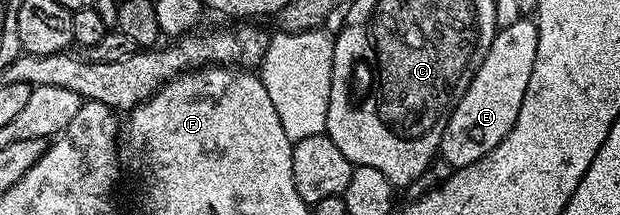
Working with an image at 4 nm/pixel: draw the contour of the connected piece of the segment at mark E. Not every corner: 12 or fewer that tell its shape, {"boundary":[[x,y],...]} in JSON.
{"boundary":[[538,25],[499,28],[438,151],[451,169],[516,126]]}

